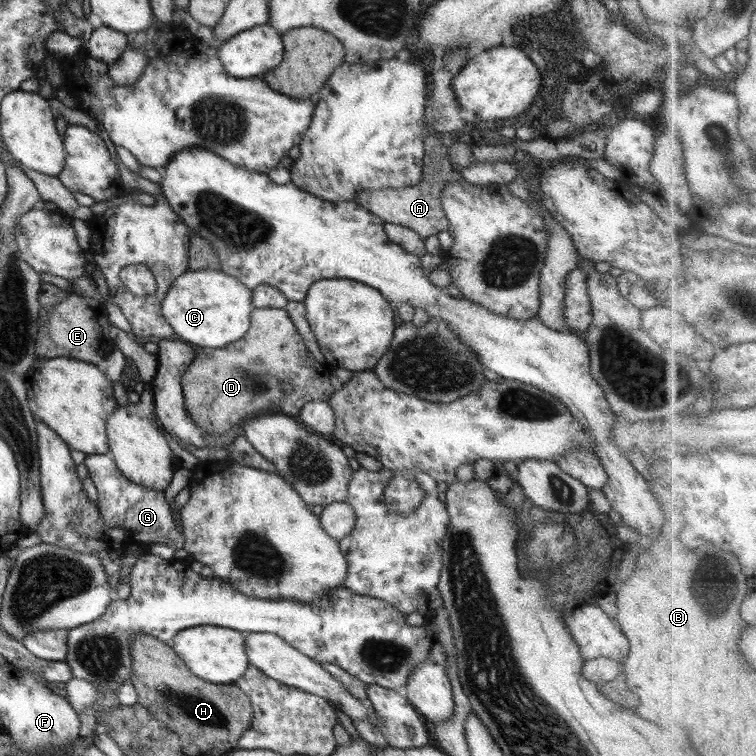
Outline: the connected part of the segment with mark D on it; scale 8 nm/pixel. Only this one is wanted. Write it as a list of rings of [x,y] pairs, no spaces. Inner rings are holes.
[[[255,308],[250,318],[251,328],[248,334],[234,344],[230,343],[224,348],[197,348],[196,355],[180,378],[188,415],[192,415],[192,421],[210,435],[226,433],[230,427],[261,414],[284,413],[297,417],[307,402],[327,401],[335,392],[330,381],[332,369],[326,363],[318,362],[308,351],[304,339],[284,309]]]

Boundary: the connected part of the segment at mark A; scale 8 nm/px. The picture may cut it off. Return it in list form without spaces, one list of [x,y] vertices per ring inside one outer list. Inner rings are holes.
[[[429,131],[424,137],[423,176],[418,184],[405,188],[360,191],[356,193],[355,202],[384,220],[384,223],[404,226],[422,237],[422,240],[448,231],[450,224],[441,206],[442,193],[448,182],[460,182],[464,177],[460,171],[454,169],[453,162],[449,159],[448,148],[438,139],[438,135]]]

